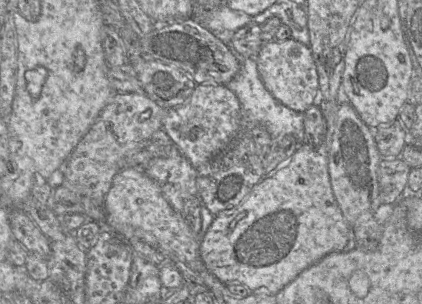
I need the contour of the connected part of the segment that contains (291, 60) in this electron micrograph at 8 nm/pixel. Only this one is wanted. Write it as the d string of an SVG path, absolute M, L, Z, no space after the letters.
M292 37L283 42L273 40L262 45L255 59L266 89L288 108L304 113L319 97L318 72L309 46Z

